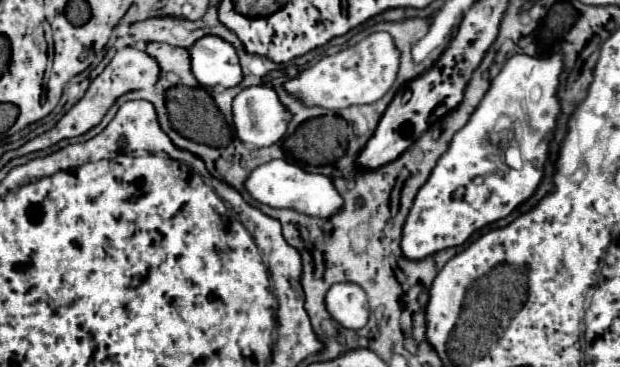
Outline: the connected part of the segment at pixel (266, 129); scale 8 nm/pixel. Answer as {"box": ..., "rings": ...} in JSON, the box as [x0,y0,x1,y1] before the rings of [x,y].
{"box":[232,86,292,146],"rings":[[[252,86],[252,88],[244,88],[232,104],[234,110],[234,132],[238,134],[238,138],[242,138],[242,142],[250,144],[250,146],[272,146],[278,144],[288,130],[288,124],[292,120],[292,112],[280,102],[280,96],[274,88],[270,86]]]}

